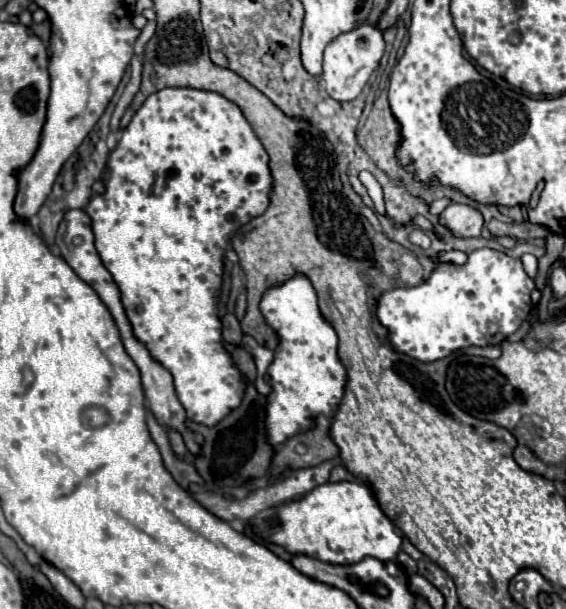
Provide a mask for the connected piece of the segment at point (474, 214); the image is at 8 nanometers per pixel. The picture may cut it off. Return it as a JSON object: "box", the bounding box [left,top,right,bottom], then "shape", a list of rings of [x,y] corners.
{"box":[440,204,484,238],"shape":[[[452,204],[440,214],[440,222],[448,226],[456,236],[472,238],[472,236],[480,236],[484,226],[484,216],[474,206]]]}

